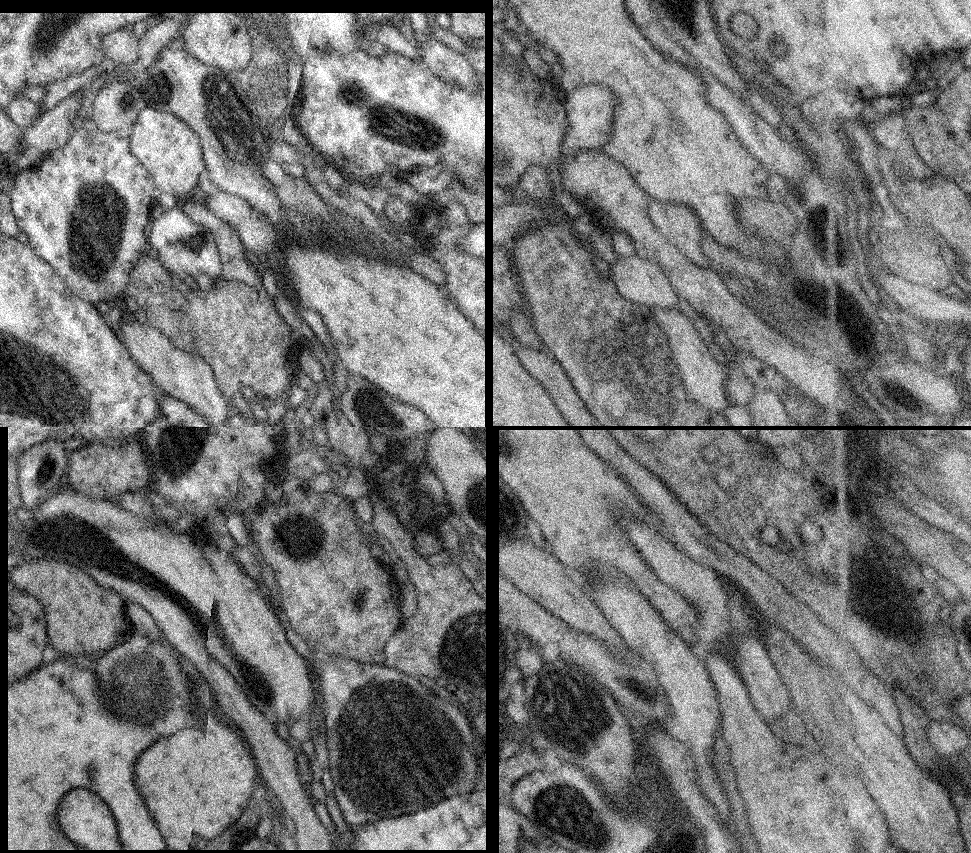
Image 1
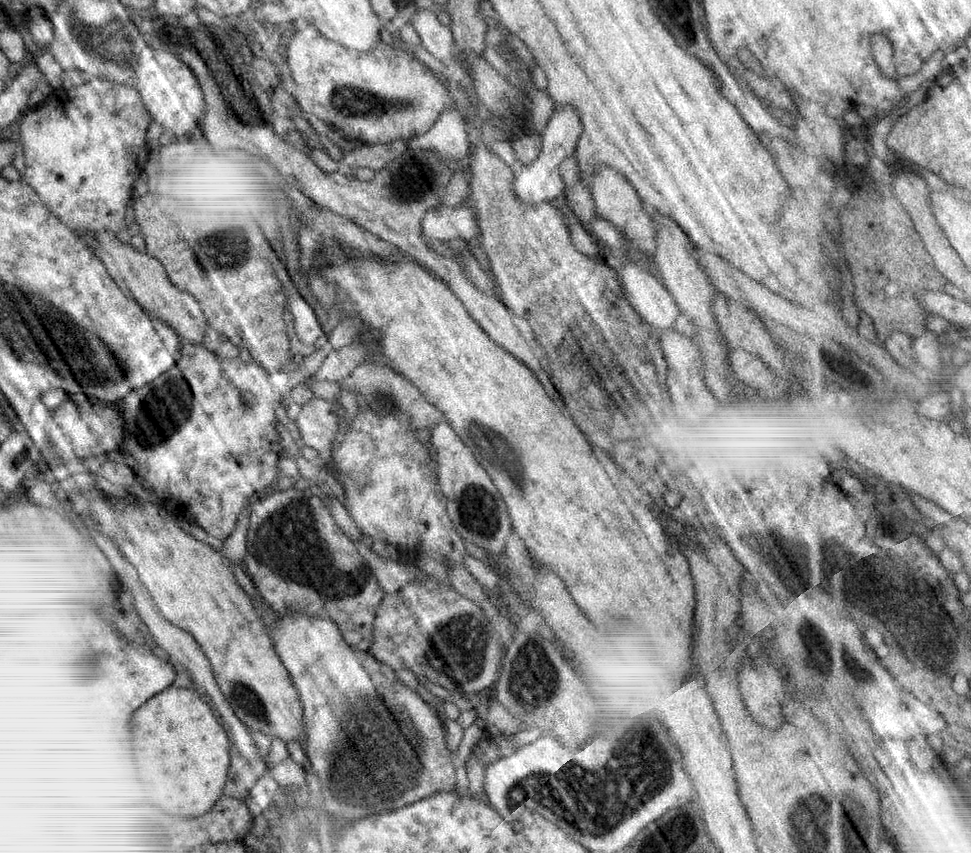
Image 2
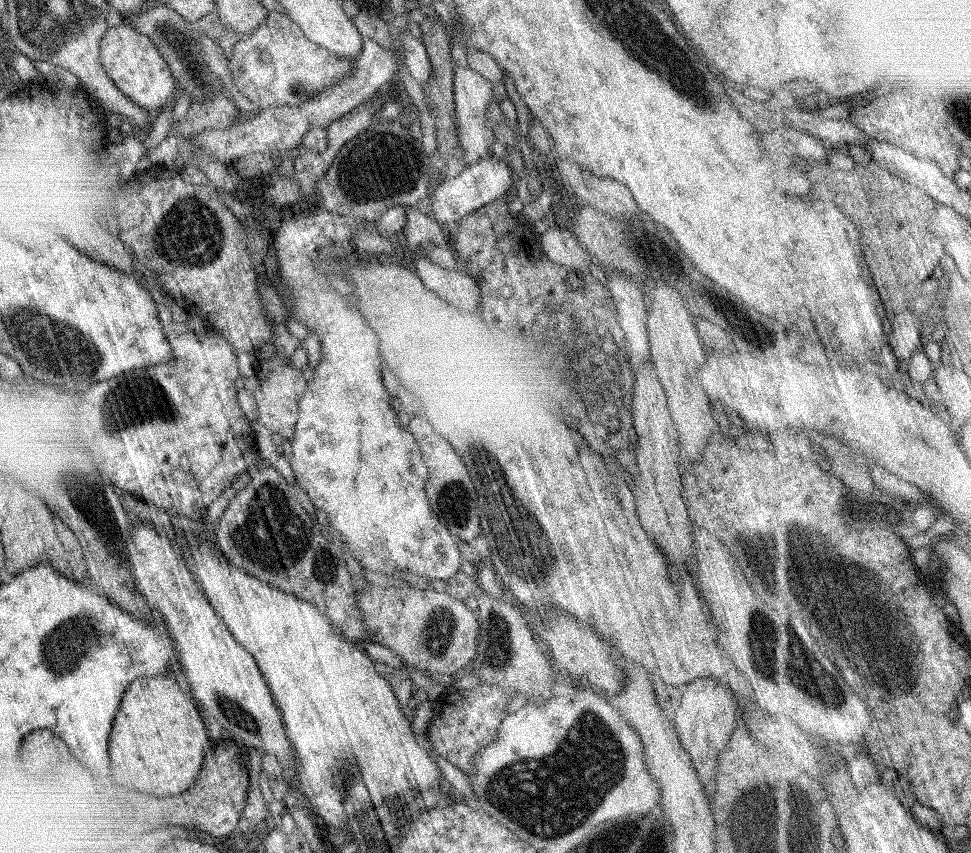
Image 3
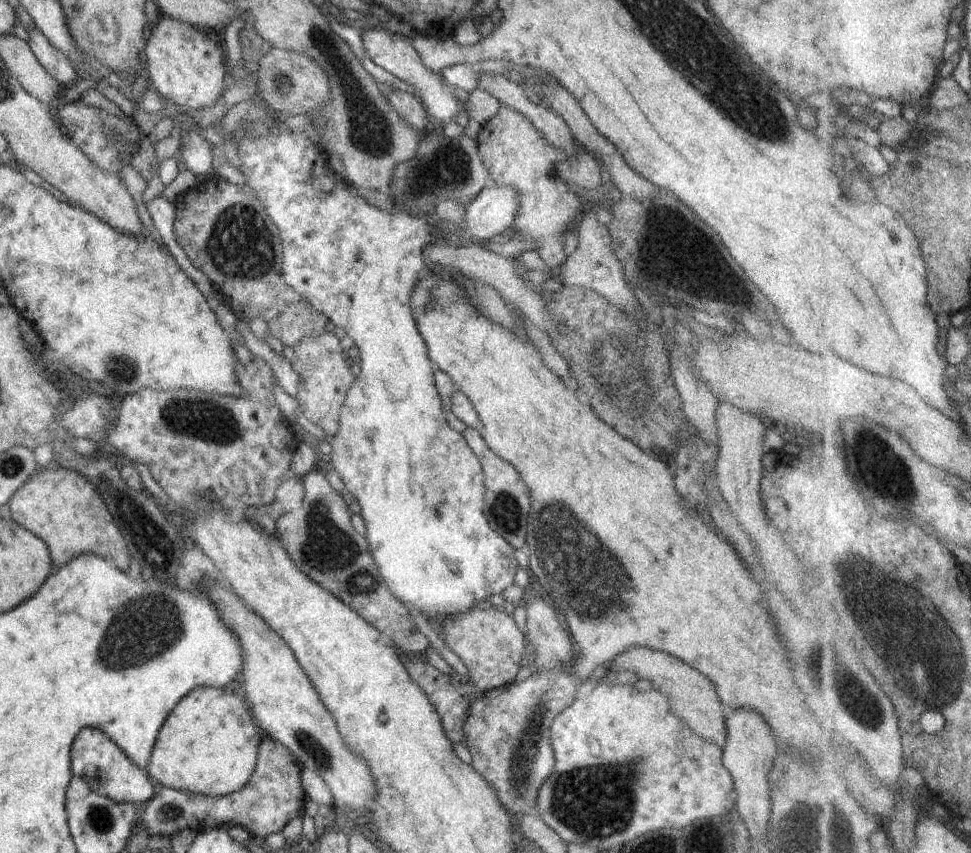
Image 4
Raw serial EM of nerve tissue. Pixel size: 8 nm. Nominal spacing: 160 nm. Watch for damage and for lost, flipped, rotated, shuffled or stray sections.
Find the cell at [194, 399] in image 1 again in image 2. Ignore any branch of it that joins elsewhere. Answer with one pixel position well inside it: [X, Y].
[142, 277]

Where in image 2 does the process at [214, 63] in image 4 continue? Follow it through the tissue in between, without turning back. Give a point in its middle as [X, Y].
[169, 87]

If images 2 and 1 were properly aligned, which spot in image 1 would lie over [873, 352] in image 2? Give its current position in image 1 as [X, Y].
[891, 354]

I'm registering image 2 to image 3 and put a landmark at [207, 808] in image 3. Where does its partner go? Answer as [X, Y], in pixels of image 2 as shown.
[240, 822]

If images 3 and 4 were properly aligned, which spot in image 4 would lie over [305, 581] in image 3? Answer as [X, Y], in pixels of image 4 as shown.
[350, 589]

